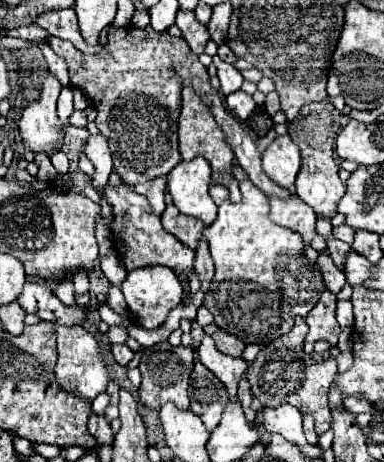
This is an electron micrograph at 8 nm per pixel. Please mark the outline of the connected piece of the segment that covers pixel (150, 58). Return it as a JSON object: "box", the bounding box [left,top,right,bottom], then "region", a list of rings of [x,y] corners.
{"box":[49,24,291,198],"region":[[[151,24],[145,28],[109,26],[109,42],[99,54],[87,56],[75,50],[71,42],[53,36],[49,36],[49,46],[61,58],[65,58],[69,66],[71,84],[87,90],[97,110],[95,124],[107,138],[109,150],[113,154],[113,166],[125,184],[141,184],[157,176],[169,174],[181,160],[179,146],[169,144],[169,130],[167,124],[163,124],[161,112],[157,112],[157,108],[147,108],[147,82],[151,84],[163,80],[163,76],[171,76],[171,72],[177,72],[183,81],[191,80],[191,86],[197,90],[201,100],[211,106],[211,112],[217,124],[223,128],[227,142],[237,156],[239,166],[247,172],[247,178],[267,196],[277,196],[277,198],[291,196],[287,188],[281,188],[267,178],[267,174],[261,168],[261,154],[255,148],[255,142],[245,134],[239,120],[225,108],[225,102],[221,100],[219,92],[211,88],[207,68],[199,62],[199,56],[191,52],[191,48],[183,38],[175,38],[167,30],[155,32],[151,30]]]}

